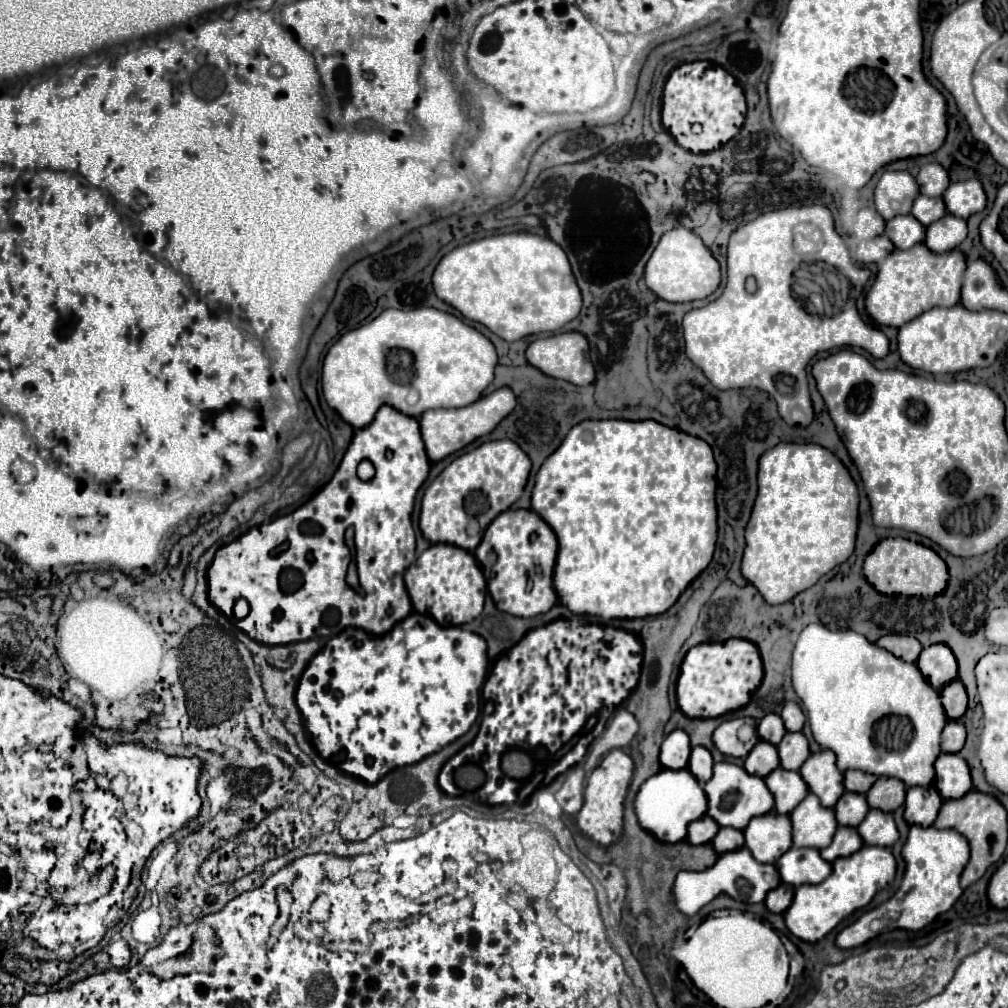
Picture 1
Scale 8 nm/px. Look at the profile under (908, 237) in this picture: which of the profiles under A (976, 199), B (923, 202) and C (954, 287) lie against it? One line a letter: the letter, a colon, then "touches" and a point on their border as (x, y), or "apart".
A: apart
B: touches (917, 220)
C: touches (909, 248)

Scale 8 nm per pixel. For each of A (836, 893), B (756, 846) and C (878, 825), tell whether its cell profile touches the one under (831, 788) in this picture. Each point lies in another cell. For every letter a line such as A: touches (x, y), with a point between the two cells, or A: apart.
A: apart
B: apart
C: apart

